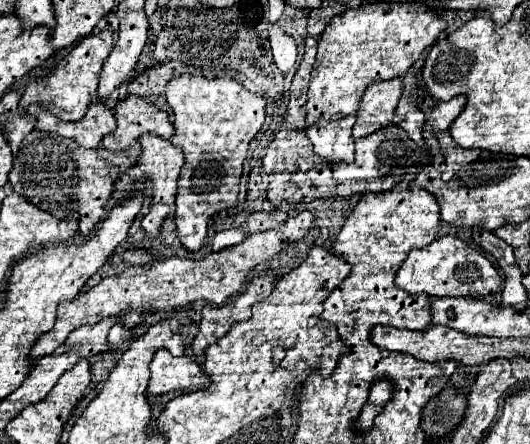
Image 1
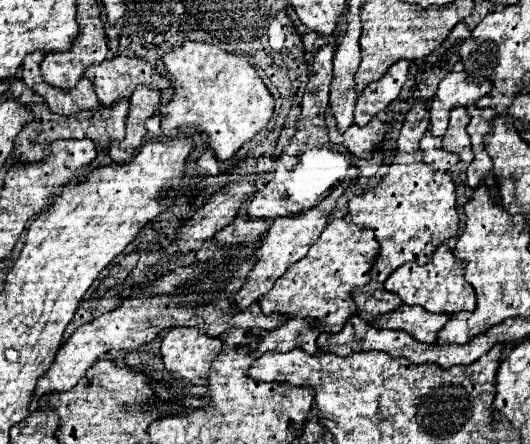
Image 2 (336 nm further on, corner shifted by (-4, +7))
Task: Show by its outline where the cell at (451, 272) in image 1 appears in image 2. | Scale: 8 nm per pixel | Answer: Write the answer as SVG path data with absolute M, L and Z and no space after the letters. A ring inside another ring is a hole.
M442 244L436 248L432 260L424 266L420 264L402 264L398 270L392 272L392 276L386 280L384 288L398 294L404 304L418 304L424 306L430 312L444 312L454 314L462 310L474 310L476 308L476 294L474 288L464 280L464 262L456 260L450 246Z

